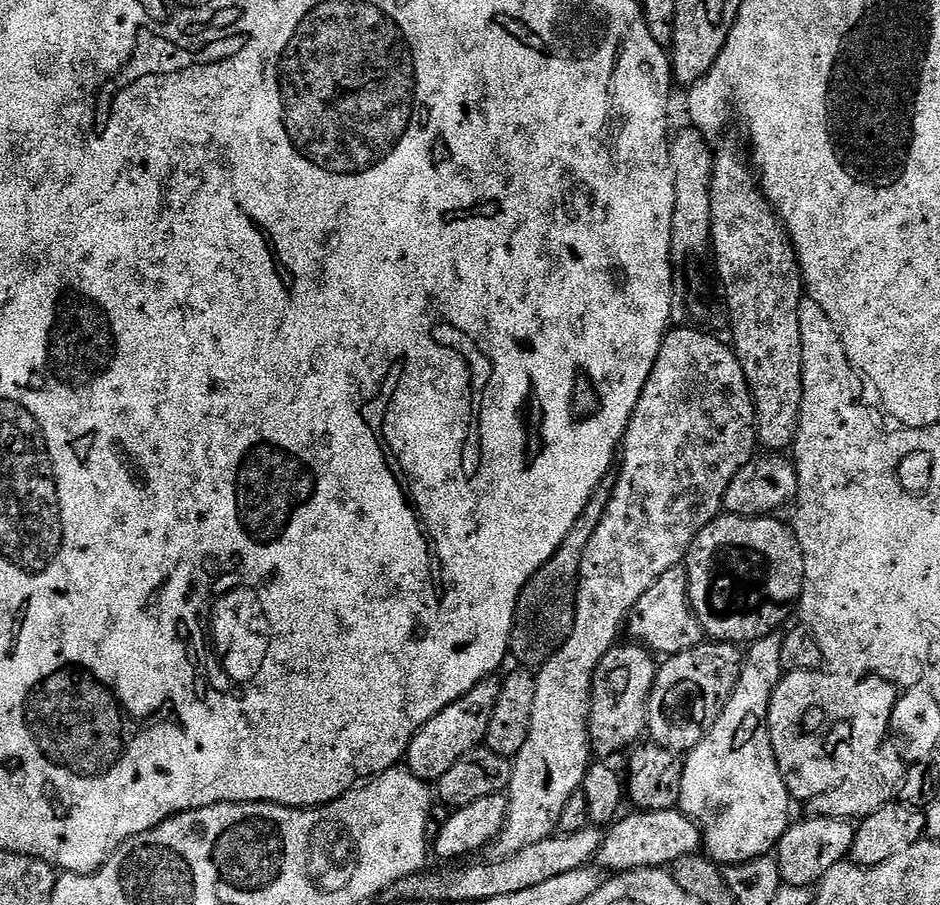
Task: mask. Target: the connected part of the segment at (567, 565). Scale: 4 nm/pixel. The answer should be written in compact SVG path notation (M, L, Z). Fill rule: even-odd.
M609 483L599 484L596 492L590 498L586 510L578 518L566 534L562 546L537 572L528 579L528 585L520 594L520 602L516 609L520 612L520 628L524 632L532 632L532 624L536 624L536 632L540 632L540 652L555 654L552 648L559 650L556 644L560 640L566 642L574 630L576 621L576 595L580 589L580 566L586 546L590 538L594 538L594 530L598 530L598 522L602 522L602 514L606 512L606 506L612 497L611 485Z

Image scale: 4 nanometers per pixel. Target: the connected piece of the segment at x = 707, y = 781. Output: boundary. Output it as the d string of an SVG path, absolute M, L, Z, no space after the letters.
M768 632L761 640L756 640L743 653L740 666L740 682L732 693L720 716L712 728L704 735L704 741L687 753L683 761L681 798L678 805L700 827L703 851L709 860L720 866L744 864L759 856L769 855L779 845L786 834L790 817L788 787L780 773L776 755L772 749L772 739L768 733L768 703L772 691L780 685L782 669L782 642L784 632Z

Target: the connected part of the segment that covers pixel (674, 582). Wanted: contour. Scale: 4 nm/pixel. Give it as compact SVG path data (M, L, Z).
M677 566L666 570L666 574L662 574L662 578L658 578L654 586L642 594L642 598L638 598L636 607L626 621L626 632L632 635L629 637L653 653L661 652L664 658L705 643L706 629L694 611L688 588L687 567Z

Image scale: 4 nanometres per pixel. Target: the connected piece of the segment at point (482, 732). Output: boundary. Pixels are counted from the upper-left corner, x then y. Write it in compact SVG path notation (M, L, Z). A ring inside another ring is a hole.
M495 675L487 676L482 682L478 682L478 686L474 686L474 690L470 690L465 696L442 709L437 716L430 718L430 722L423 724L408 747L408 771L413 772L419 780L437 782L466 751L481 747L485 743L500 686L501 681Z

